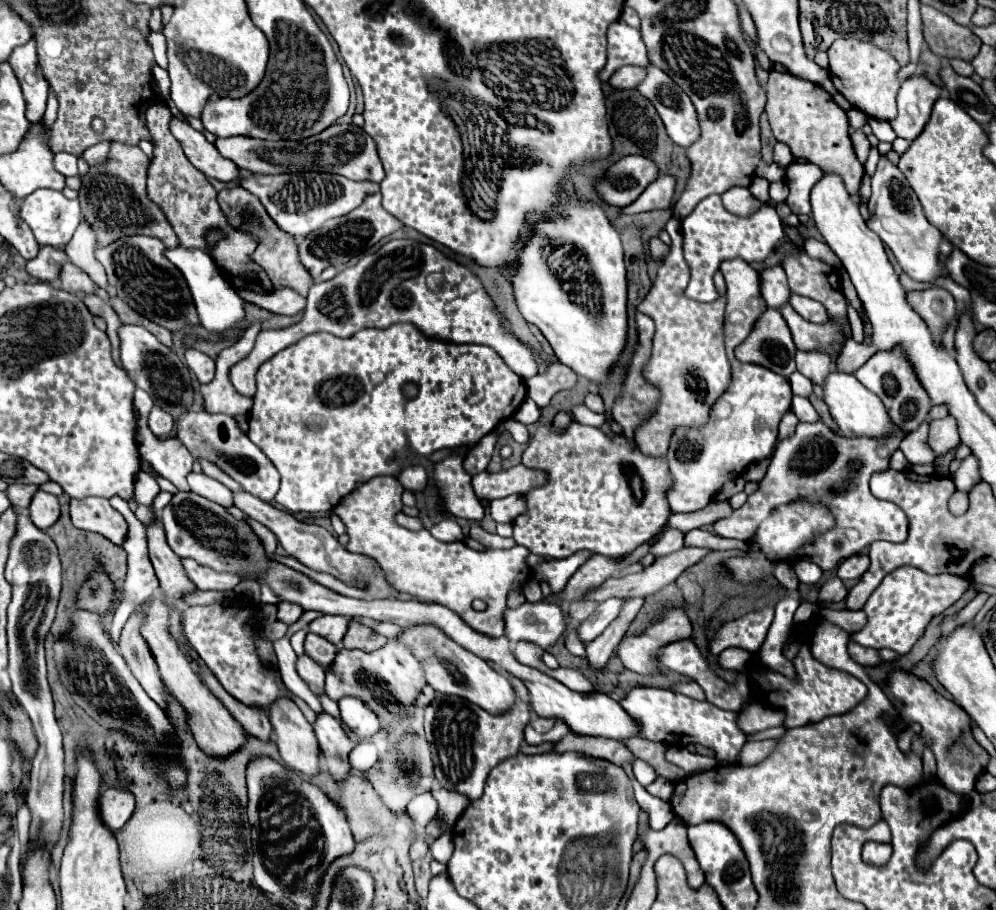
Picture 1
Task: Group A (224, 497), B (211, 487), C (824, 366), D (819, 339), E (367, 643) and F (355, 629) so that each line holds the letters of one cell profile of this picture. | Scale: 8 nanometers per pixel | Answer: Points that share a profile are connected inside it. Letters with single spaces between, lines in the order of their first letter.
A B
C
D
E F

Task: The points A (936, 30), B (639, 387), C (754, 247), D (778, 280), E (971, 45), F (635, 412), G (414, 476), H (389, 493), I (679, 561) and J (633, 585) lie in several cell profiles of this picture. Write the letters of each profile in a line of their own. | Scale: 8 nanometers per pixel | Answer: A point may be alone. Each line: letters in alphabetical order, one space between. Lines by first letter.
A E
B F
C
D
G
H
I J

